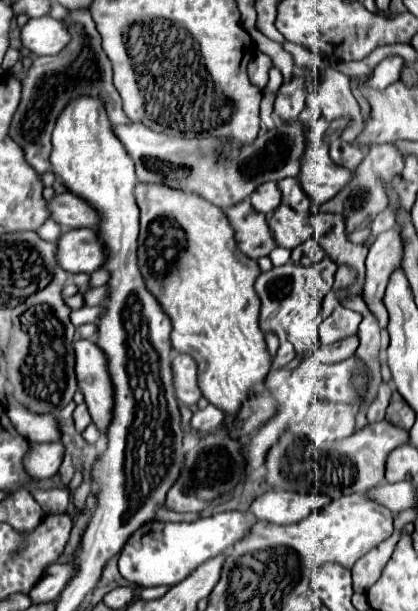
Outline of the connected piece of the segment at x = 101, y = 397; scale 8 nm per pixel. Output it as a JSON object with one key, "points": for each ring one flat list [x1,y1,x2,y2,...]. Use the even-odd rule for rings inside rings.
{"points":[[78,339,76,349,76,375,90,409,94,425,106,433,112,423,112,377,108,375,108,359,94,341]]}

